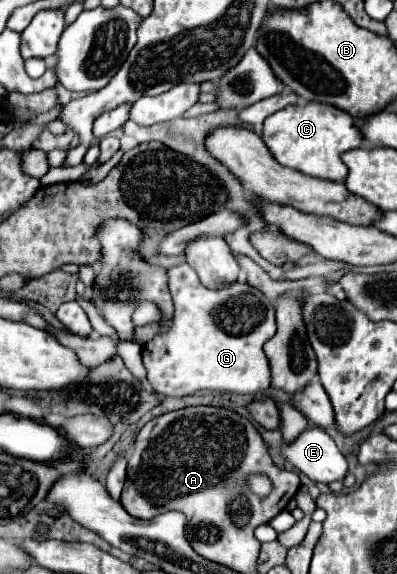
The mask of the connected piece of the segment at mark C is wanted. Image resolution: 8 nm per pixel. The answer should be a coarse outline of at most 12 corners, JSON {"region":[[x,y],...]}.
{"region":[[322,102],[286,106],[262,140],[282,166],[344,182],[358,122]]}

